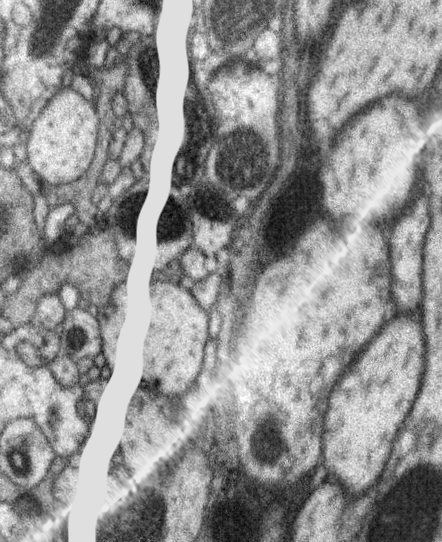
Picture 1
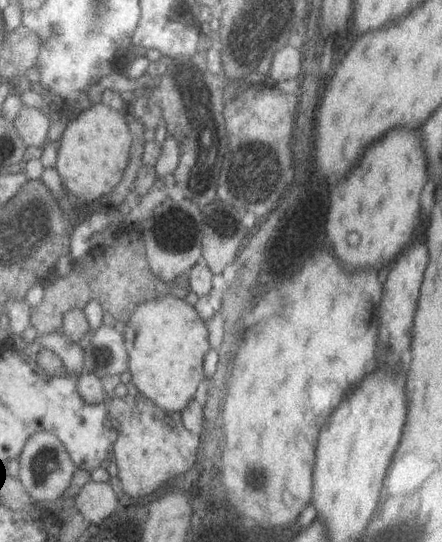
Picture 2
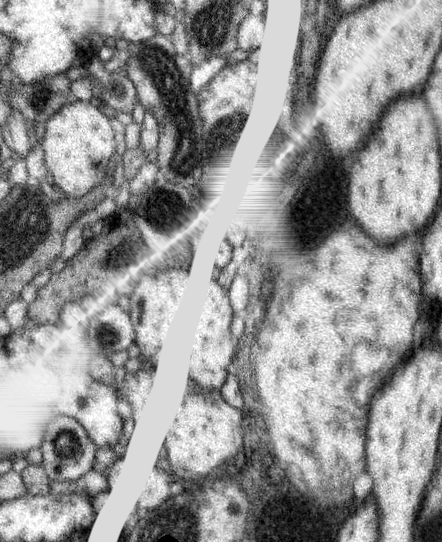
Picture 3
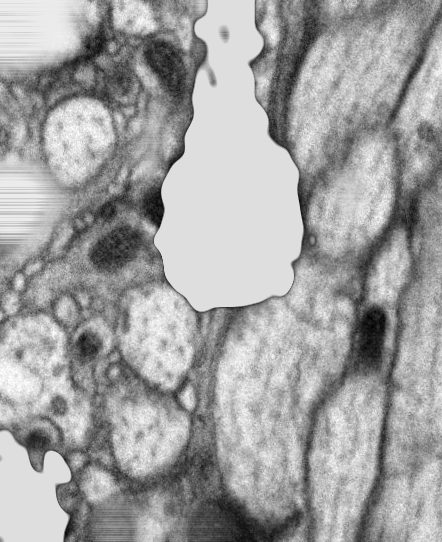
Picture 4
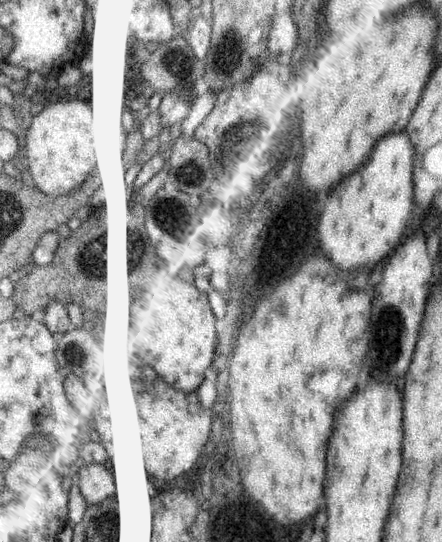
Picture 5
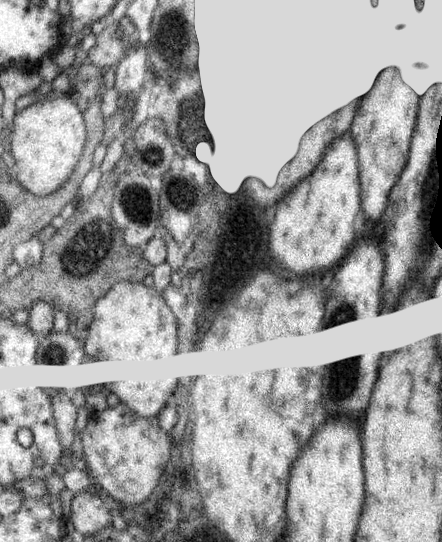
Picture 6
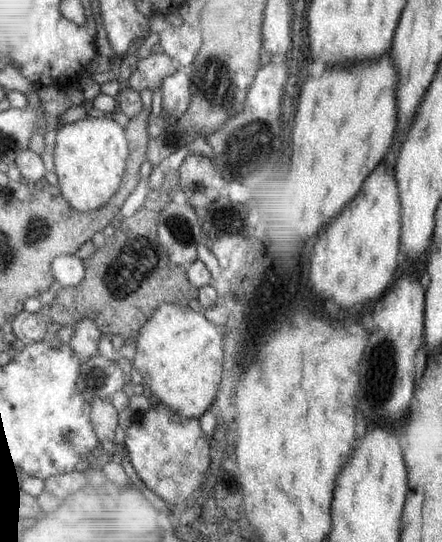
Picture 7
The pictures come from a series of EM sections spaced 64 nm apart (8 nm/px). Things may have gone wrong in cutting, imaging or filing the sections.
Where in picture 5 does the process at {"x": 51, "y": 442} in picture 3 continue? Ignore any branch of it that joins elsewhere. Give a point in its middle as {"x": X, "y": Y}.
{"x": 25, "y": 471}

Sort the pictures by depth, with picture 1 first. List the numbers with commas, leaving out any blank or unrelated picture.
1, 2, 3, 4, 5, 6, 7

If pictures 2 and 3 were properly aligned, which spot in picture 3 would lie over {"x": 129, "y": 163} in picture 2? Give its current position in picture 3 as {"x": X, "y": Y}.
{"x": 111, "y": 151}

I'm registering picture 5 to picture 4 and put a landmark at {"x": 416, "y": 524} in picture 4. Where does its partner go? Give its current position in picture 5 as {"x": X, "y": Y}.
{"x": 437, "y": 519}

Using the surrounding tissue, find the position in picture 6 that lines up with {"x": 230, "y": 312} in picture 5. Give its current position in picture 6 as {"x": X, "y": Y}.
{"x": 189, "y": 311}

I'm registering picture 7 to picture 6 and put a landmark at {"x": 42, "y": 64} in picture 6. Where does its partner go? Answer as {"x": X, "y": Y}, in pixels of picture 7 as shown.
{"x": 83, "y": 81}

